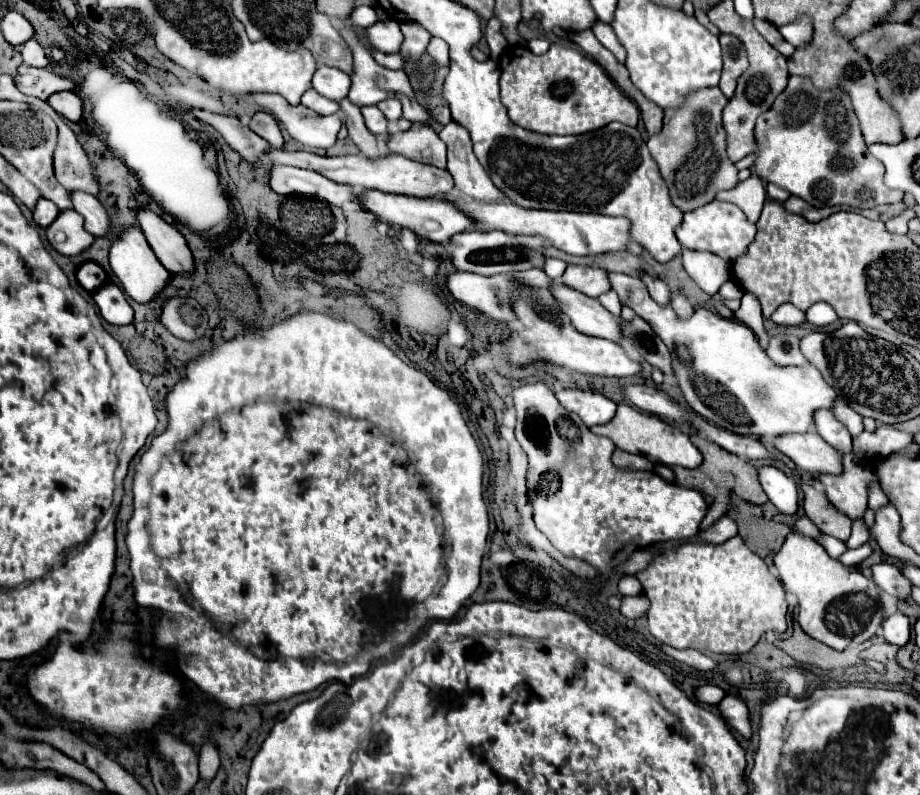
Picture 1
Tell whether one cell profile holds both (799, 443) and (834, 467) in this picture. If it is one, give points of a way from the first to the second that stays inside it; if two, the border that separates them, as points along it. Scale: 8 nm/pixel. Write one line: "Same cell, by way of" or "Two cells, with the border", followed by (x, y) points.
Same cell, by way of (811, 456)

